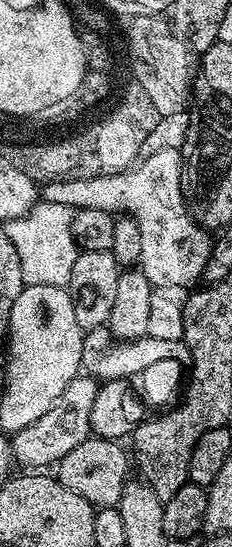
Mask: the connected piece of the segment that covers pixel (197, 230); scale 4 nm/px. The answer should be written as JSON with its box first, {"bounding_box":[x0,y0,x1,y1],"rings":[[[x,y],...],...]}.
{"bounding_box":[40,150,212,291],"rings":[[[179,150],[156,151],[122,173],[48,182],[41,186],[40,197],[48,203],[64,203],[73,209],[96,207],[96,211],[136,219],[136,227],[140,227],[140,268],[150,284],[159,290],[178,291],[174,289],[181,285],[193,286],[193,281],[197,282],[206,270],[212,237],[196,224],[182,195],[182,155]]]}

